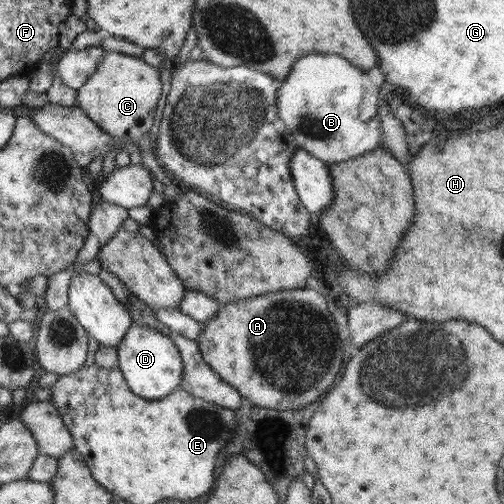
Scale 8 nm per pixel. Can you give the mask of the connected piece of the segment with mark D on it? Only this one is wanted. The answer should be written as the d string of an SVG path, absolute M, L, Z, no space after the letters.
M134 324L118 344L118 368L122 371L128 387L141 398L161 400L177 389L184 378L184 363L178 347L170 337L156 329Z

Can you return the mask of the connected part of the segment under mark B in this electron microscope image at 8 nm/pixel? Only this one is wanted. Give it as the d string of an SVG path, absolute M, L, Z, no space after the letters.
M310 54L300 58L292 66L286 80L282 80L276 101L278 101L278 117L286 123L299 148L327 164L346 162L362 154L368 154L370 150L376 150L383 142L382 134L380 134L381 119L376 113L379 108L378 102L380 102L379 86L369 79L365 69L351 64L342 56Z

